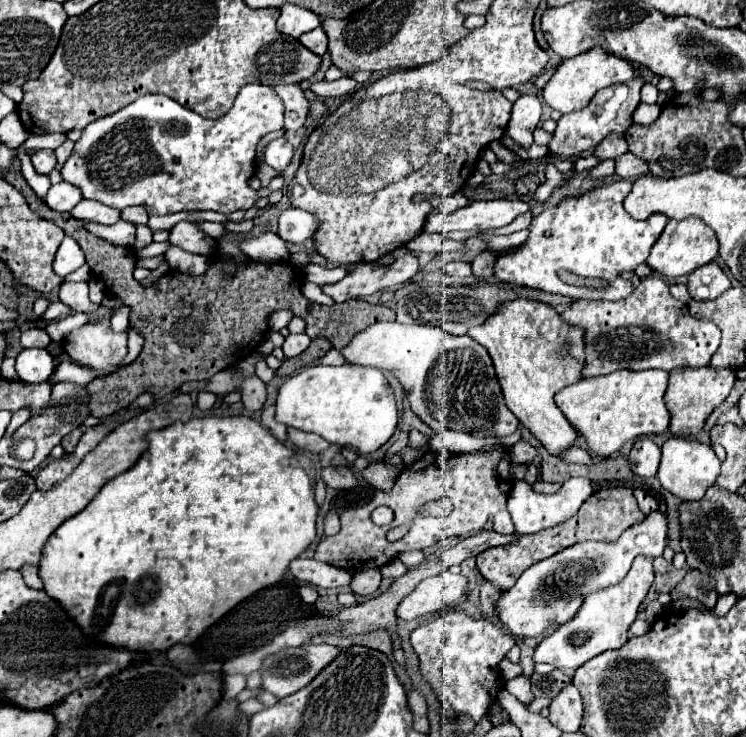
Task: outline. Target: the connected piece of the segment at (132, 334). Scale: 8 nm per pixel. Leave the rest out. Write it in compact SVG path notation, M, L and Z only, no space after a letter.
M129 326L127 332L128 332L128 354L124 359L124 362L122 362L121 367L131 364L134 360L136 360L144 344L144 339L136 330L134 330L134 328L132 328L132 326Z

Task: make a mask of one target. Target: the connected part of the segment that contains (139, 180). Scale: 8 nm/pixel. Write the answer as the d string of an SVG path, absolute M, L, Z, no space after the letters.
M248 84L248 86L242 86L232 108L228 110L228 114L216 118L216 120L206 120L202 116L198 116L196 112L180 106L176 100L164 96L164 94L144 94L140 96L138 100L134 100L132 104L124 106L122 110L110 114L110 116L104 116L100 120L94 120L90 122L84 130L82 130L82 136L76 140L74 144L74 150L70 154L70 158L64 162L62 166L62 178L74 186L78 186L82 190L82 196L84 198L90 198L90 200L98 200L106 206L112 206L112 208L128 208L128 206L144 206L148 210L148 214L172 214L172 212L182 212L182 210L214 210L214 212L234 212L234 210L248 210L250 206L254 206L256 202L256 192L250 188L250 178L254 176L254 152L256 152L256 144L258 140L272 132L272 130L282 130L284 128L284 106L280 102L280 98L274 94L274 90L270 86L264 86L264 84Z

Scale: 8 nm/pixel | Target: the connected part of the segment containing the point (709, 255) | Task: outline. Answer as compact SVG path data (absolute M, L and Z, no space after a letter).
M688 218L688 220L668 220L664 232L652 246L652 252L646 260L646 264L652 268L652 272L658 272L666 278L680 278L692 274L696 268L712 262L718 256L718 240L712 228L708 228L702 220L698 218Z

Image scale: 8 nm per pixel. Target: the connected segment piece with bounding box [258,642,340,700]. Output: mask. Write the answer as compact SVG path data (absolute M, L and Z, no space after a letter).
M302 644L302 646L290 646L290 648L282 648L276 654L268 654L260 666L260 674L262 674L262 690L274 694L278 700L284 696L290 696L294 692L298 692L300 688L304 688L324 666L330 664L330 660L334 660L338 656L338 648L330 646L330 644Z

